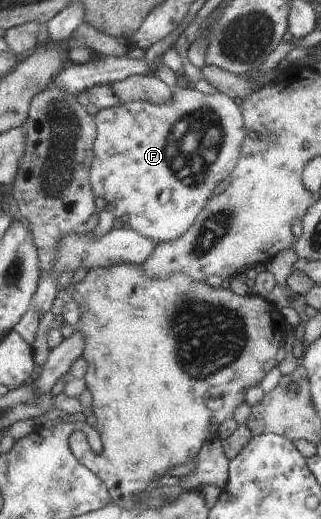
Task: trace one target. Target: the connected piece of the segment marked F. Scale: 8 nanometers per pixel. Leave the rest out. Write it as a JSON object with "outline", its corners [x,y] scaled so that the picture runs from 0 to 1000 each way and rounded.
{"outline":[[[561,164],[539,171],[526,197],[486,202],[452,195],[408,195],[346,208],[308,210],[287,227],[299,247],[299,266],[293,266],[290,274],[293,308],[280,316],[280,335],[274,335],[280,366],[287,366],[293,380],[324,385],[327,393],[349,393],[349,399],[361,401],[361,405],[352,405],[358,412],[368,412],[368,416],[393,412],[399,424],[389,437],[414,443],[424,451],[436,451],[436,455],[449,455],[449,459],[467,459],[480,470],[530,466],[530,462],[567,455],[592,439],[592,432],[604,428],[617,407],[636,401],[667,362],[682,351],[717,339],[717,331],[735,320],[754,270],[766,262],[766,247],[760,247],[741,197],[688,181],[682,175],[654,183],[629,181],[629,177],[617,177],[592,164]]]}

